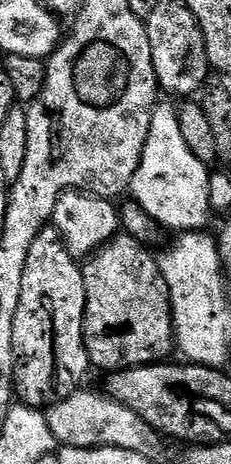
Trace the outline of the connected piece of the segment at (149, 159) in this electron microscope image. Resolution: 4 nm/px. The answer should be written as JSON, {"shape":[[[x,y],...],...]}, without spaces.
{"shape":[[[169,101],[158,102],[153,109],[147,145],[143,145],[143,157],[133,178],[131,195],[162,228],[170,227],[173,233],[199,231],[208,228],[211,217],[208,199],[211,171],[191,149],[187,149],[187,141],[183,141],[183,132],[179,129],[177,107],[165,102]]]}

